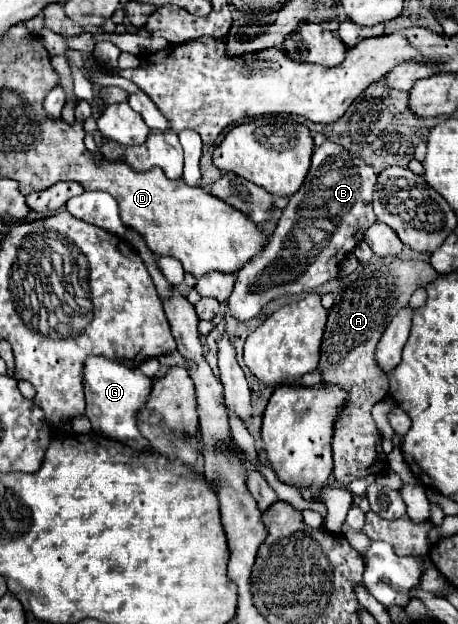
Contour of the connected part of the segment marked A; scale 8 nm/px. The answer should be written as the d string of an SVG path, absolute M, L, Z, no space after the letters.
M395 259L373 271L373 275L353 281L353 285L341 293L341 299L329 311L319 367L323 369L323 381L339 385L349 393L349 403L343 407L333 435L333 475L341 485L377 475L387 467L385 453L381 451L381 435L371 417L371 407L389 391L389 379L375 363L375 347L385 331L385 323L389 323L393 315L409 305L409 299L417 287L425 287L433 279L437 279L437 271L429 263Z

